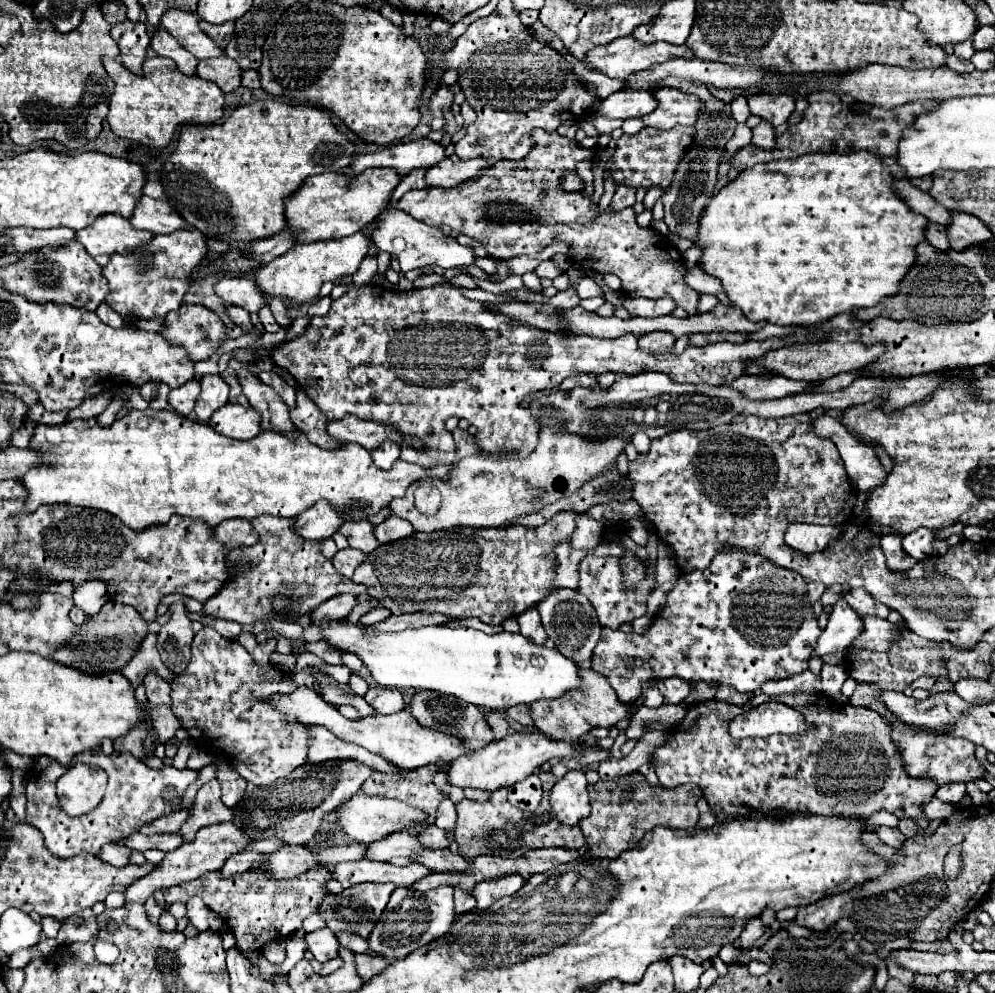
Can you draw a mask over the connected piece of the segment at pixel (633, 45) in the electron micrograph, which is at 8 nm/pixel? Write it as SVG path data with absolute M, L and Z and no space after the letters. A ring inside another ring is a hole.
M632 36L616 38L604 46L594 46L584 62L592 64L594 70L610 76L610 78L628 78L630 72L640 72L648 68L648 64L656 64L660 60L668 60L668 56L694 56L684 46L674 44L640 44Z

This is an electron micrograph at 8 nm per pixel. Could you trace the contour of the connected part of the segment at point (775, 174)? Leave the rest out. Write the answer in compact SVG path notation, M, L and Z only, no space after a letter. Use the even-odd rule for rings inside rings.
M856 150L846 154L804 154L800 158L792 160L774 160L768 164L754 164L752 168L742 170L734 180L730 180L724 188L720 188L710 204L704 208L700 222L698 222L698 234L694 238L694 244L702 250L702 258L698 266L708 272L710 276L716 276L722 280L722 286L734 306L738 306L744 316L752 322L772 322L778 326L812 326L822 320L828 320L832 316L838 316L842 312L848 312L852 308L868 308L876 306L884 296L890 296L896 292L900 280L904 278L904 272L912 266L916 260L916 244L924 240L924 226L928 224L928 218L922 214L912 212L894 192L892 192L892 178L890 174L882 176L882 162L878 156Z

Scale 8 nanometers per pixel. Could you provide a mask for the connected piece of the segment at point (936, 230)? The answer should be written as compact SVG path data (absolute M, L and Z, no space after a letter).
M930 222L928 228L926 228L926 240L938 248L938 250L950 250L948 246L948 238L944 236L944 226L936 224L936 222Z

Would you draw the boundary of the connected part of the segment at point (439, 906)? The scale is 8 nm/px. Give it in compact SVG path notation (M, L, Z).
M440 886L428 892L406 896L406 888L396 888L390 896L388 908L384 910L384 916L380 916L380 924L376 924L372 936L368 938L370 950L386 958L406 958L416 948L448 934L452 922L456 920L452 892L452 886Z

